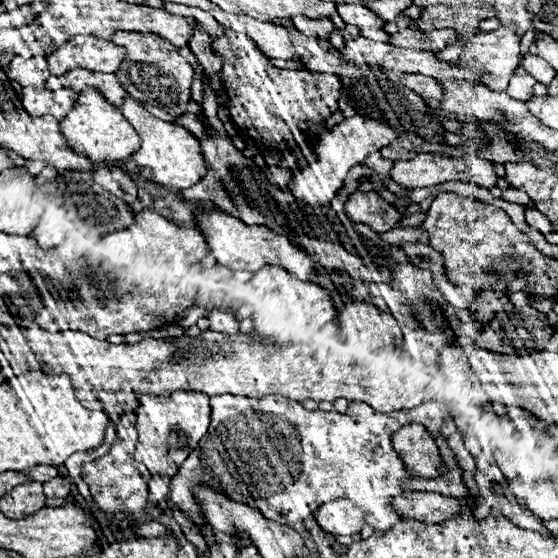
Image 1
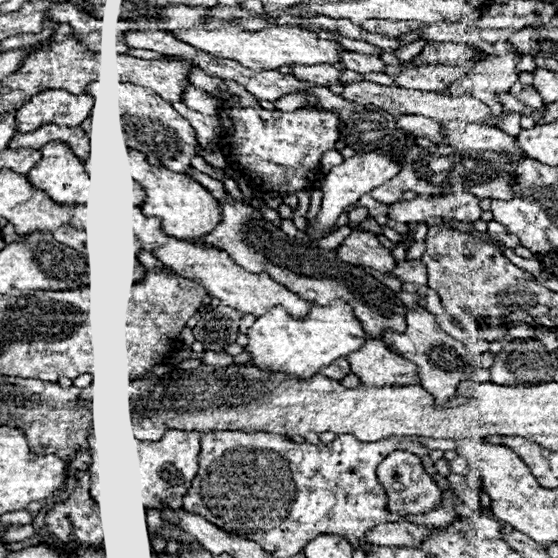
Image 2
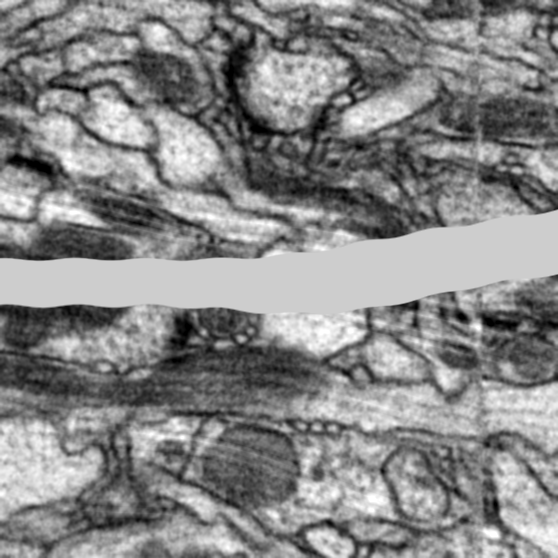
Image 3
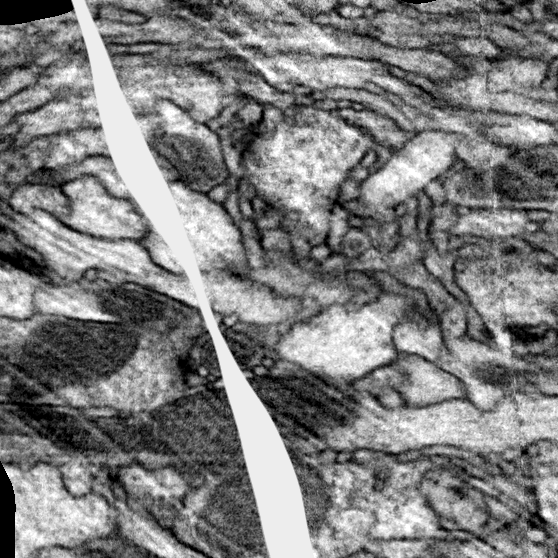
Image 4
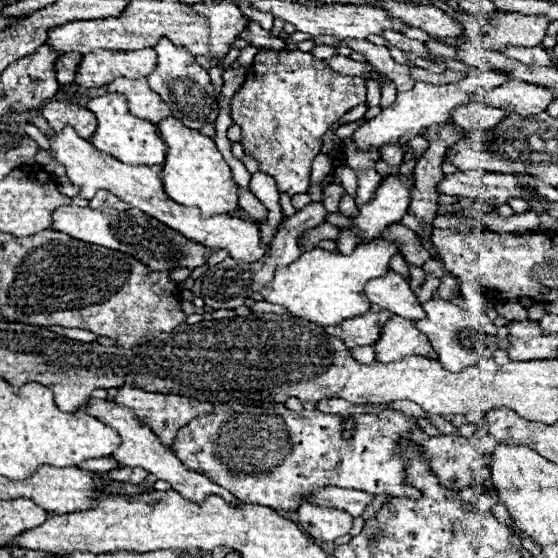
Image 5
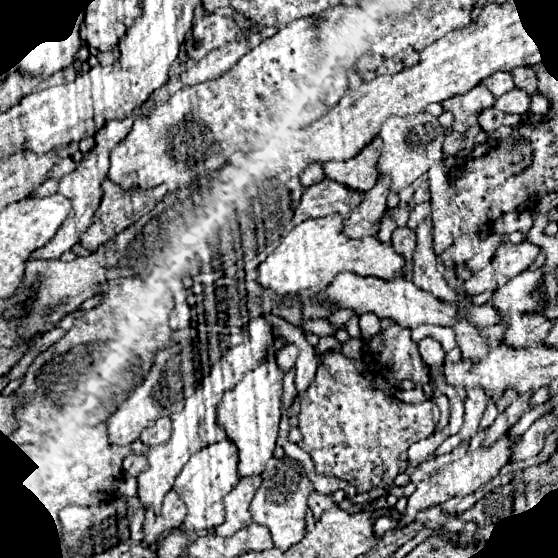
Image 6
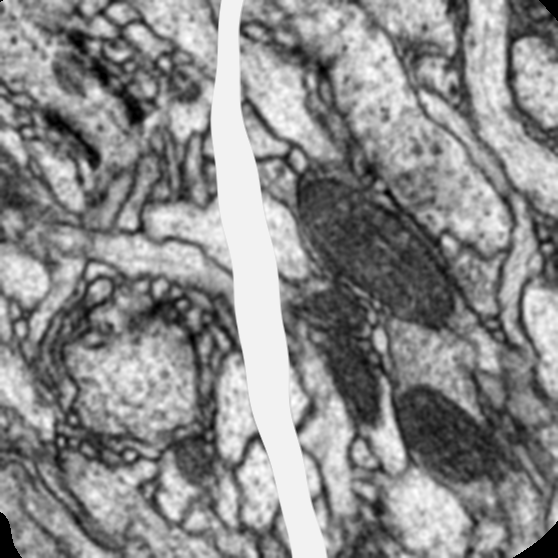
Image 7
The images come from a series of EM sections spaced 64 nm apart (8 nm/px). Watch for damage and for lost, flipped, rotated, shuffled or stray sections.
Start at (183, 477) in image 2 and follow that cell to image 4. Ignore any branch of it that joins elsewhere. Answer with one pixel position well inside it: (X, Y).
(162, 493)

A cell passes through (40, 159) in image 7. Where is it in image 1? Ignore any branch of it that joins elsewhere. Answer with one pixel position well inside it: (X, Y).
(425, 170)

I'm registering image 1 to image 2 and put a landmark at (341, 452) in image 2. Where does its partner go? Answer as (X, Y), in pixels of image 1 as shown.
(353, 421)

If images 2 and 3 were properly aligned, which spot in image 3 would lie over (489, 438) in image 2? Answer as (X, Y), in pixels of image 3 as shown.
(493, 438)

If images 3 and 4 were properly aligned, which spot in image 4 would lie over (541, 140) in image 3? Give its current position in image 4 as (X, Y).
(556, 202)

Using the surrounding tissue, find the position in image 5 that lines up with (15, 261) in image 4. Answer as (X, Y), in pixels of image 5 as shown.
(32, 174)

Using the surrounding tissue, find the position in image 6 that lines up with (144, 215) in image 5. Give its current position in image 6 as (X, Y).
(184, 404)

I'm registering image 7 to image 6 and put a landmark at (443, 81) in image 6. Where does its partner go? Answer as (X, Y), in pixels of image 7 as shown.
(182, 30)

